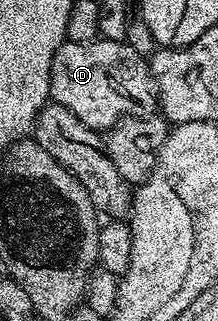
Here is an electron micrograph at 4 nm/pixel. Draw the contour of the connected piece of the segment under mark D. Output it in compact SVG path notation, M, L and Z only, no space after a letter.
M97 38L90 42L74 42L65 39L60 49L54 54L50 96L55 103L66 106L66 110L70 110L74 118L97 130L112 128L125 118L151 116L158 108L156 84L152 81L149 61L140 56L138 50L134 50L122 40Z

